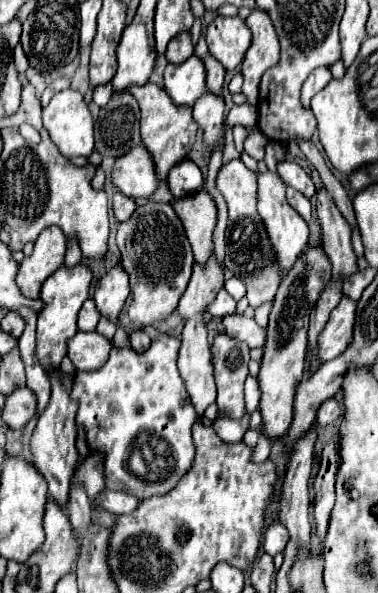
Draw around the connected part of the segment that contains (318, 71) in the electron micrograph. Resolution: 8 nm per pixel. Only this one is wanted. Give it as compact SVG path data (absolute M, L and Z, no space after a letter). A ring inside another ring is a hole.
M316 67L308 79L304 81L304 87L302 87L302 103L304 107L310 107L310 99L320 91L324 89L332 79L332 73L328 67Z

